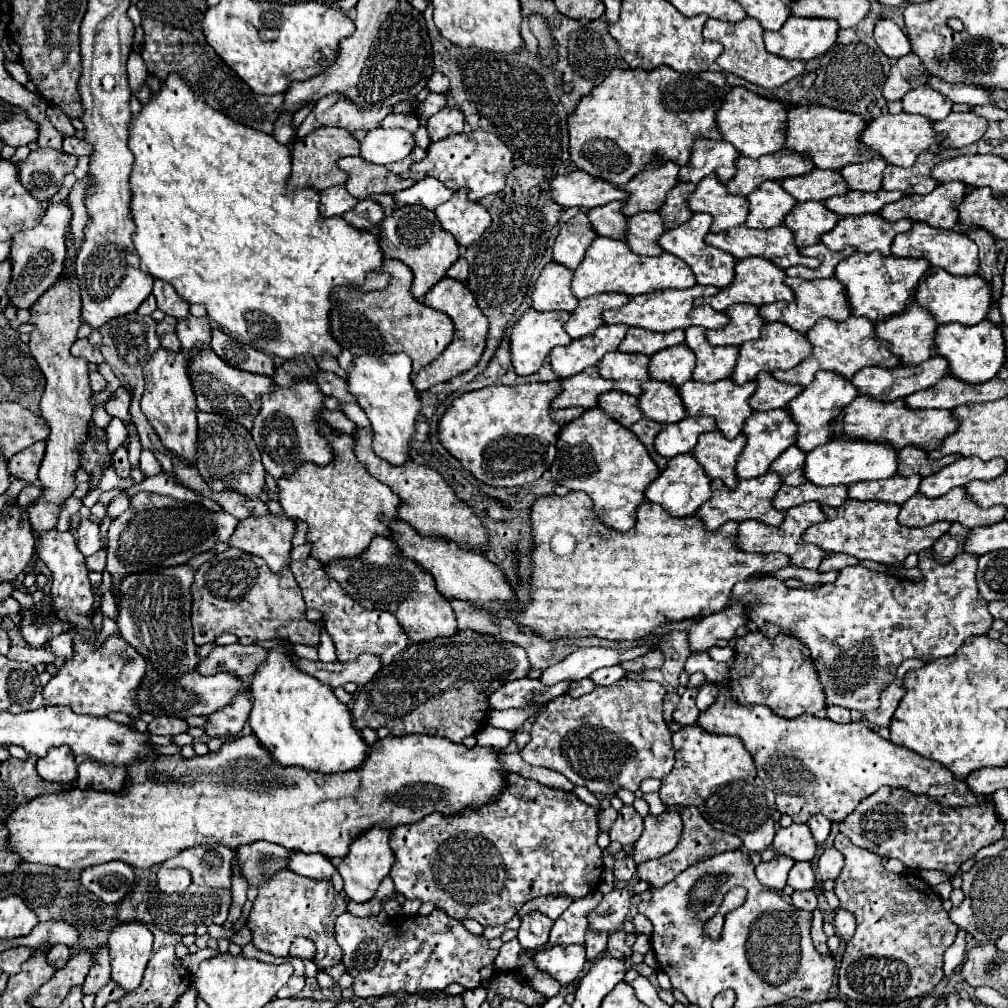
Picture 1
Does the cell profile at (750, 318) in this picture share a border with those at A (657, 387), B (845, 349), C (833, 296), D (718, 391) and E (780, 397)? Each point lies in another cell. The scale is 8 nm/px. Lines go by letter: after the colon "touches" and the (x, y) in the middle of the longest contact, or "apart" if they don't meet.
A: apart
B: apart
C: touches (761, 315)
D: apart
E: apart

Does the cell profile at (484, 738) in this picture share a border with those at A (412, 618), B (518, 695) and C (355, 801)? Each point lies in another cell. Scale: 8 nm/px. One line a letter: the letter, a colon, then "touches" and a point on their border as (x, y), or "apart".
A: apart
B: apart
C: touches (489, 746)

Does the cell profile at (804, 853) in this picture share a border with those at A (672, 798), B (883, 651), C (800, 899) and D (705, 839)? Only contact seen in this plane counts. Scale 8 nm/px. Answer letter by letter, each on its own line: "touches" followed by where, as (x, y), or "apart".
A: touches (772, 838)
B: apart
C: apart
D: apart

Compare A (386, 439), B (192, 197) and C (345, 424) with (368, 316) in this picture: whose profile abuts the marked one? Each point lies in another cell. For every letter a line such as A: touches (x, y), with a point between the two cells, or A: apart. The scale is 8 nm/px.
A: touches (390, 354)
B: touches (357, 290)
C: apart

